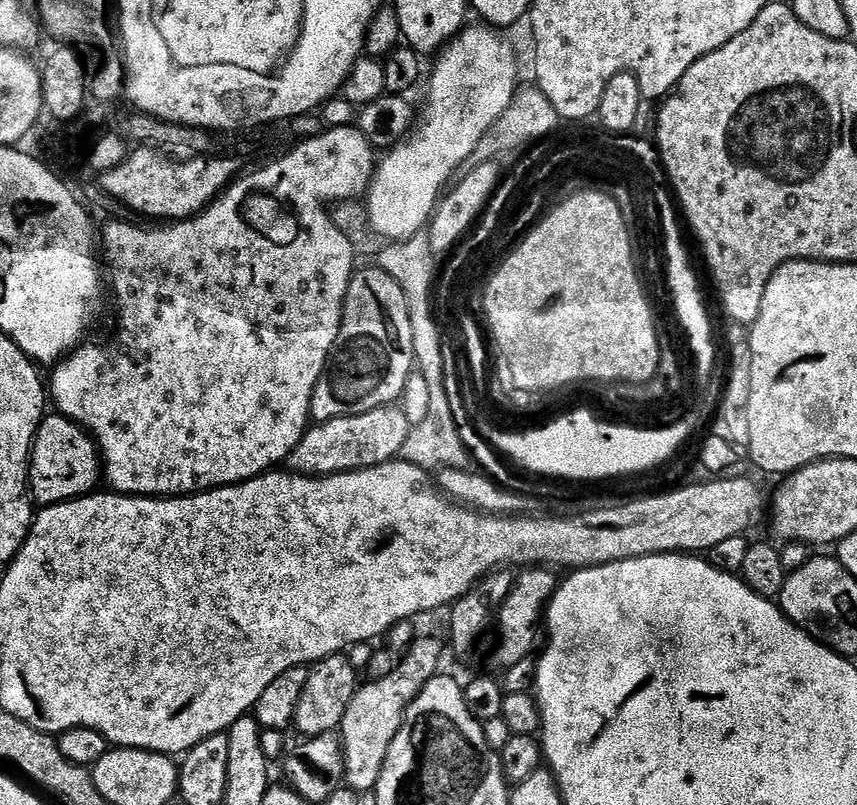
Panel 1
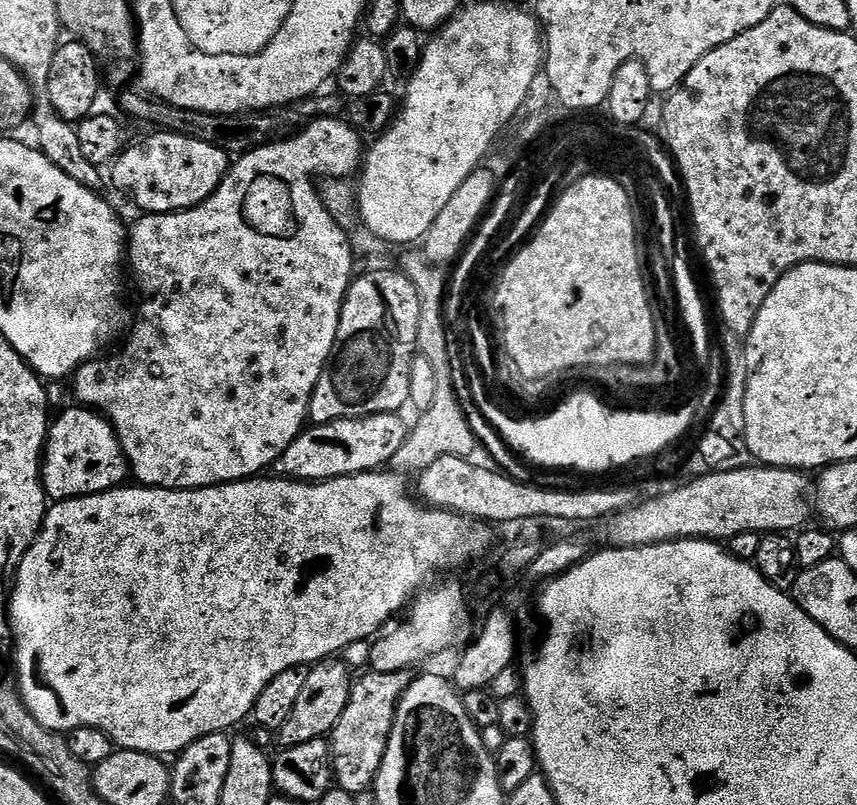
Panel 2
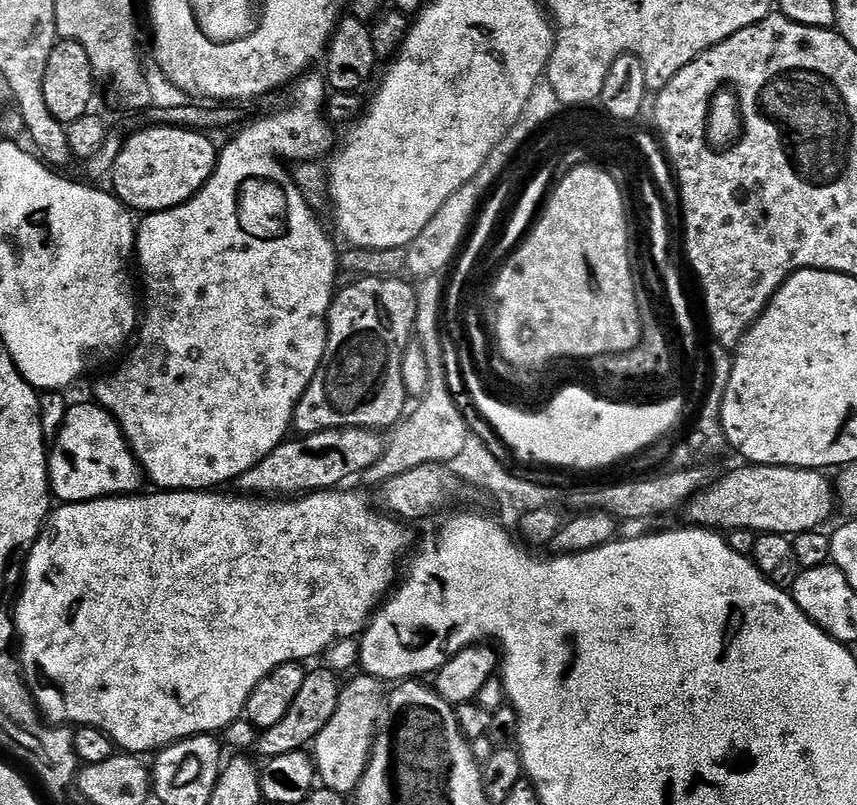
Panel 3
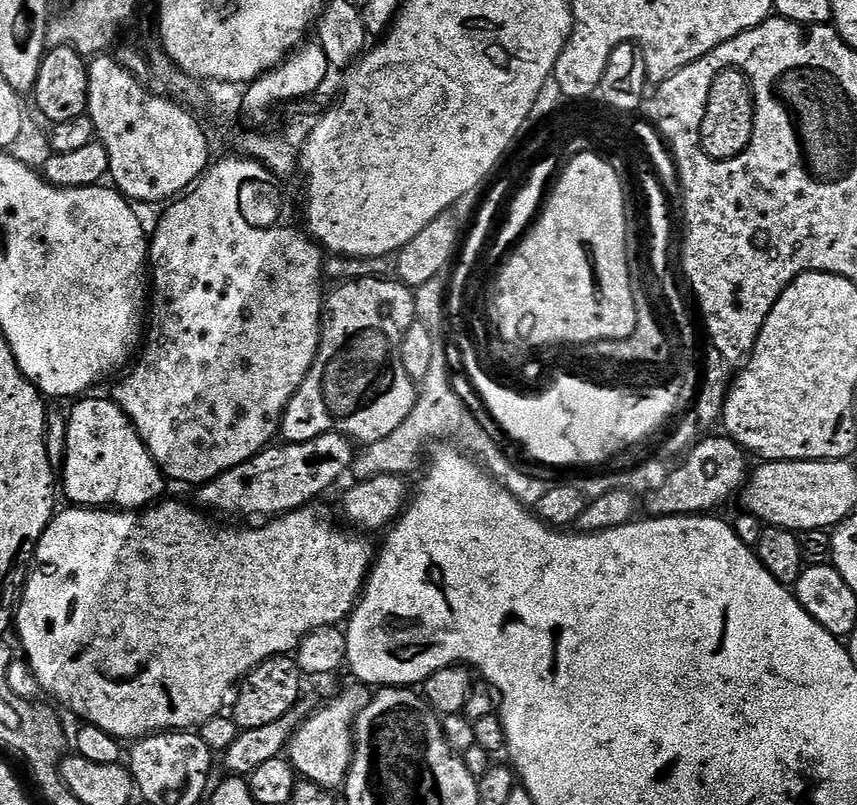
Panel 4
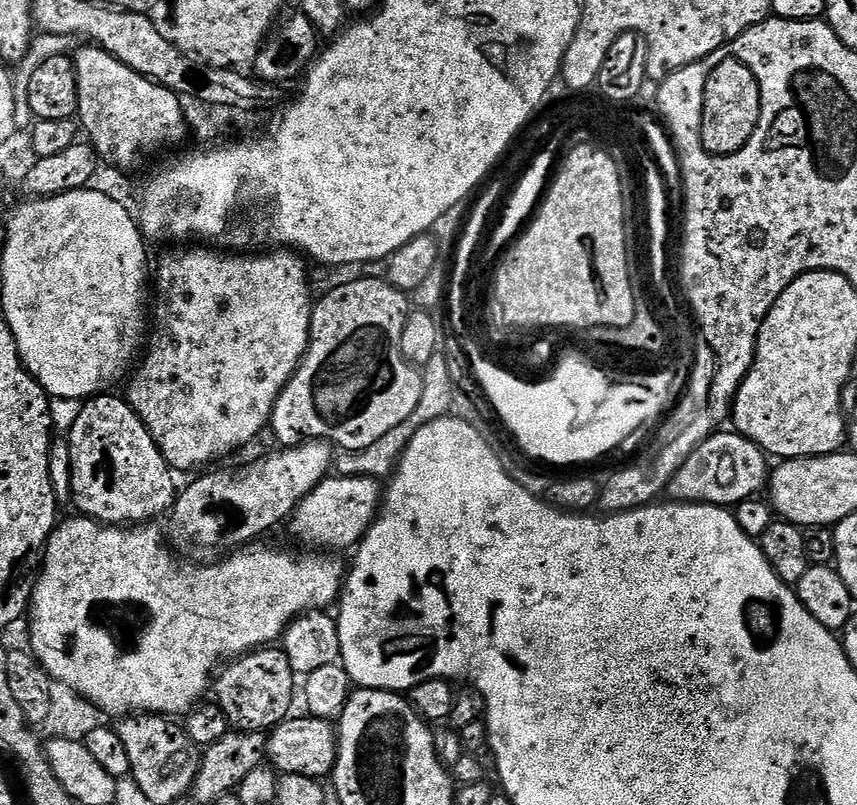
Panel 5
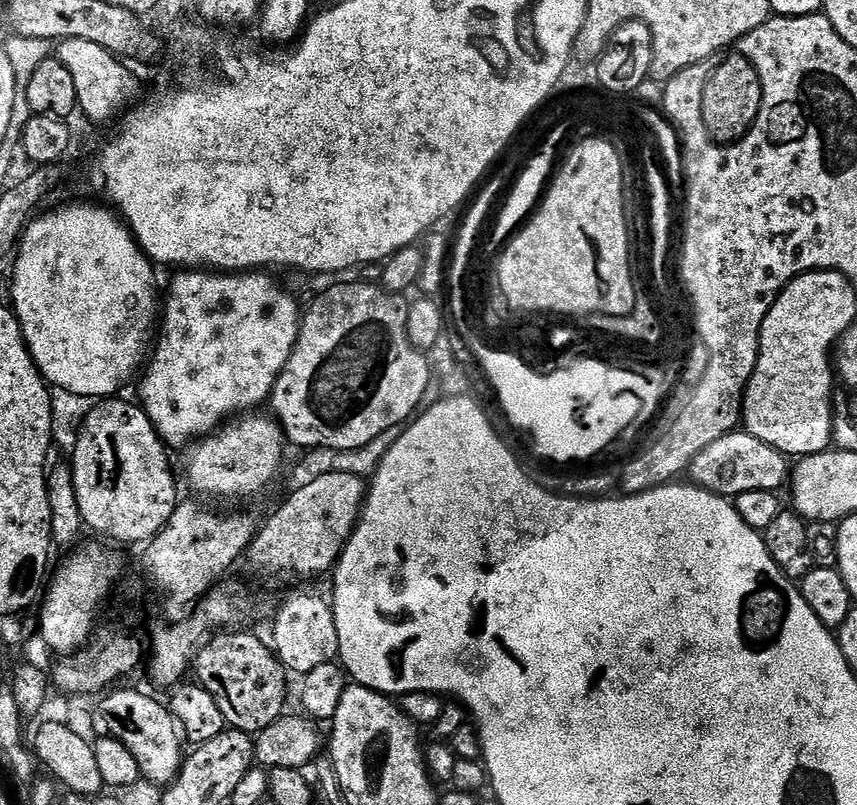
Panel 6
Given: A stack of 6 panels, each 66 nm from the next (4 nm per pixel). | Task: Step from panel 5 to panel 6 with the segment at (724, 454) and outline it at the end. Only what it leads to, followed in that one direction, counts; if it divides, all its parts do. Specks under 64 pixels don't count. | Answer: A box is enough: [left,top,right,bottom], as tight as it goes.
[690,430,790,498]

